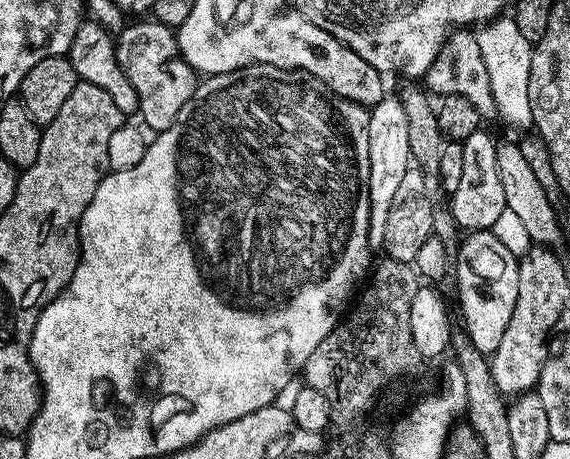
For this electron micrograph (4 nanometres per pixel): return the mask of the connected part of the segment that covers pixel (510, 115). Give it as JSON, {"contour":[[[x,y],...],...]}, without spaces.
{"contour":[[[499,16],[477,31],[480,56],[484,56],[484,68],[488,68],[488,80],[492,80],[492,96],[500,118],[510,126],[529,127],[534,121],[532,104],[528,100],[528,72],[532,43],[524,40],[513,17]]]}

